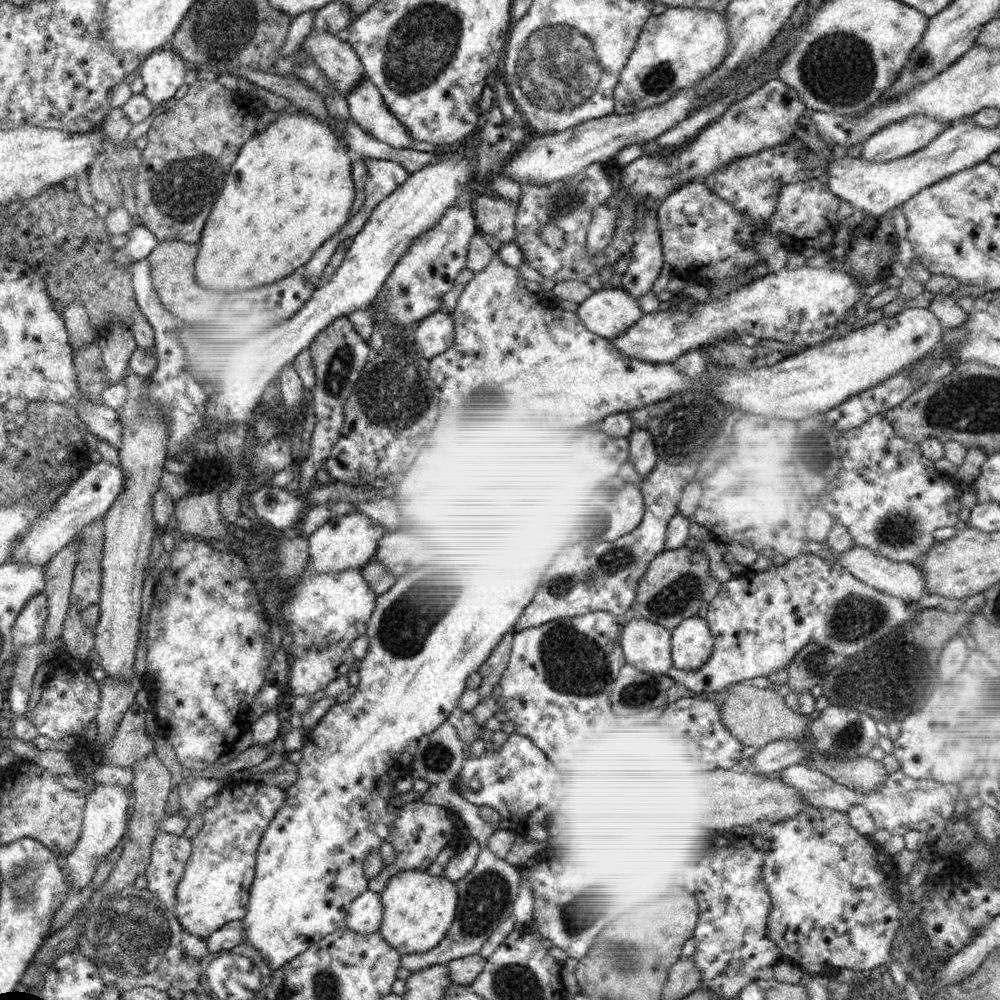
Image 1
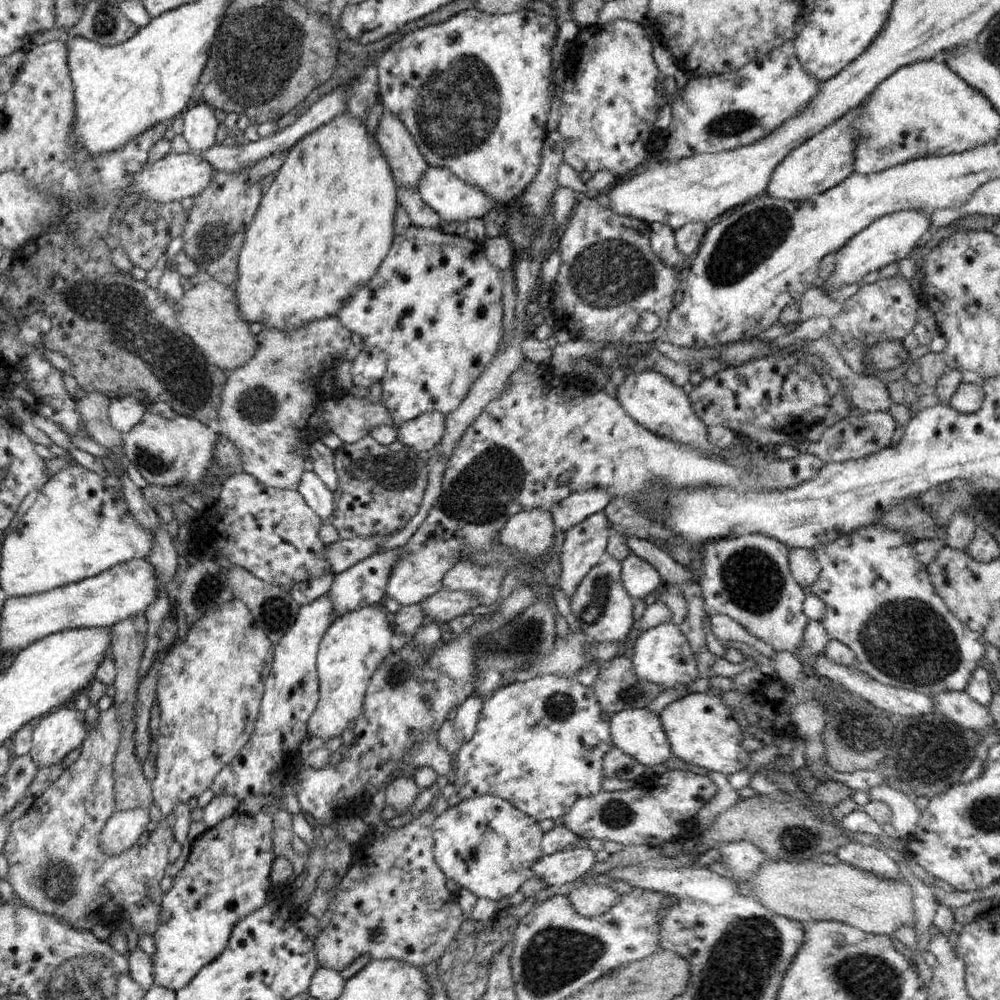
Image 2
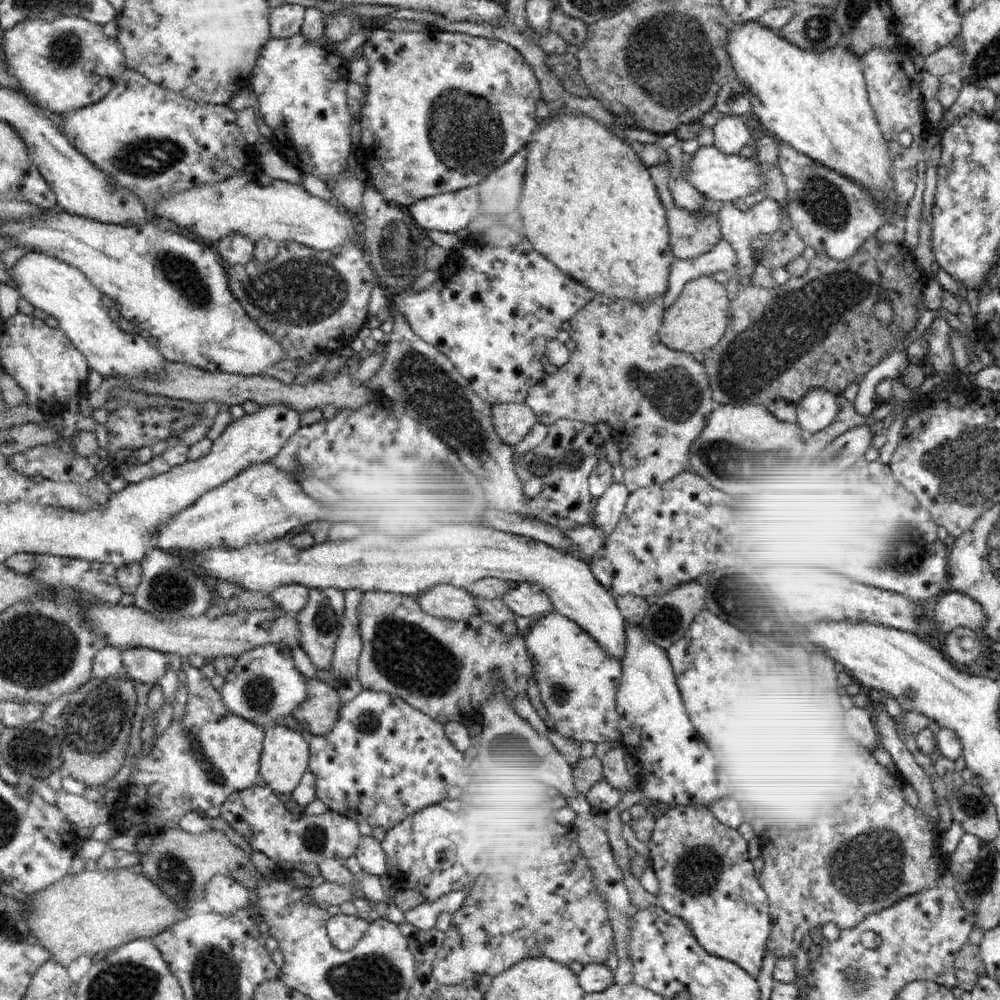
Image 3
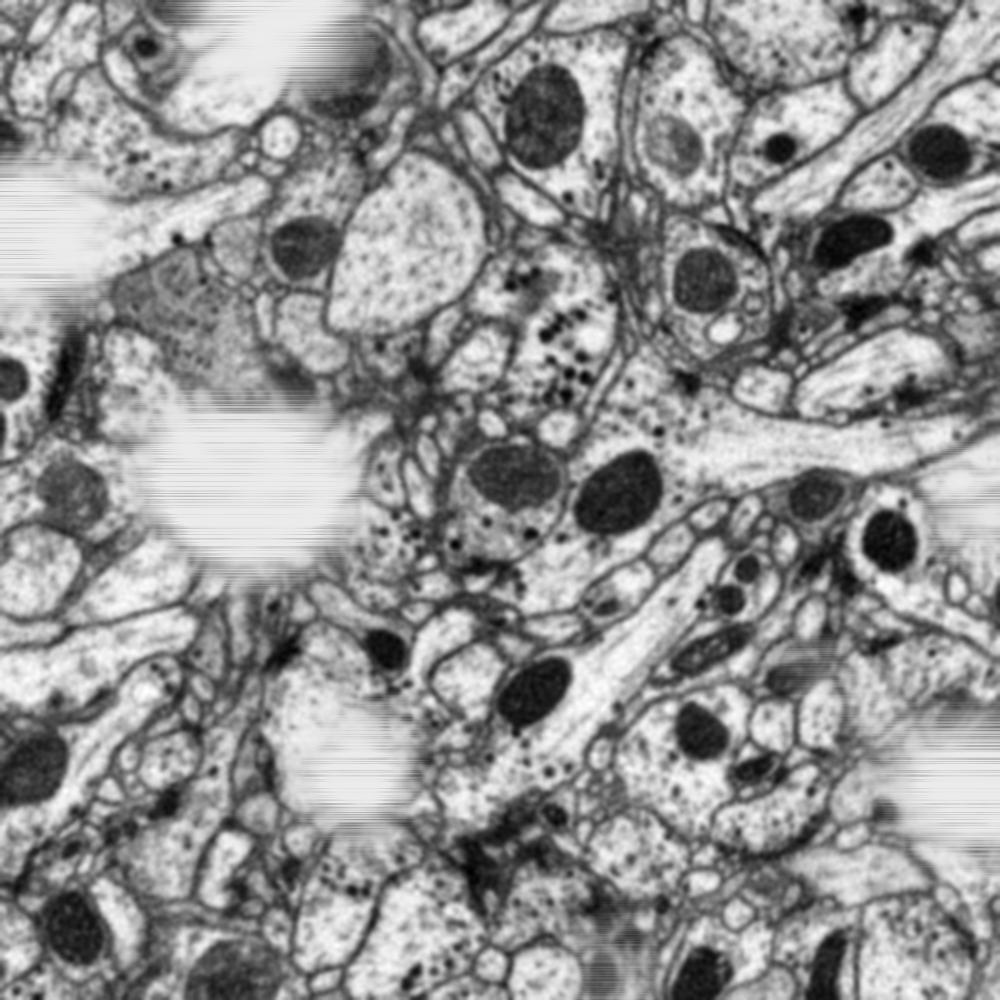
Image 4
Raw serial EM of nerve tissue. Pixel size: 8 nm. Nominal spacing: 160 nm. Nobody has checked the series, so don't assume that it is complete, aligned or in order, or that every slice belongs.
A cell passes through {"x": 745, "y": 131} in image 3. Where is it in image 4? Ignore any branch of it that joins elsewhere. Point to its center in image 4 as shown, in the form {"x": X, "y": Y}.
{"x": 281, "y": 136}

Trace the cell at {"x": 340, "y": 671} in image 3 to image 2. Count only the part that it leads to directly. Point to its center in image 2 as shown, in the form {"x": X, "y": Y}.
{"x": 584, "y": 546}

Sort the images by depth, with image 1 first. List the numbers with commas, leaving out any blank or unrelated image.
1, 4, 2, 3

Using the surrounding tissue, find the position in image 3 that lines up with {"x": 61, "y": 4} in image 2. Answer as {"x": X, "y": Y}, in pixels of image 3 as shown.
{"x": 864, "y": 0}

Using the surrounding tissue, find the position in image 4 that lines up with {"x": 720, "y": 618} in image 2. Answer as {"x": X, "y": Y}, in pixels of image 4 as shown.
{"x": 861, "y": 589}

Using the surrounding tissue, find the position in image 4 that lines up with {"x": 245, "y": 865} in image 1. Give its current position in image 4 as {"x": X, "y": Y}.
{"x": 362, "y": 905}

